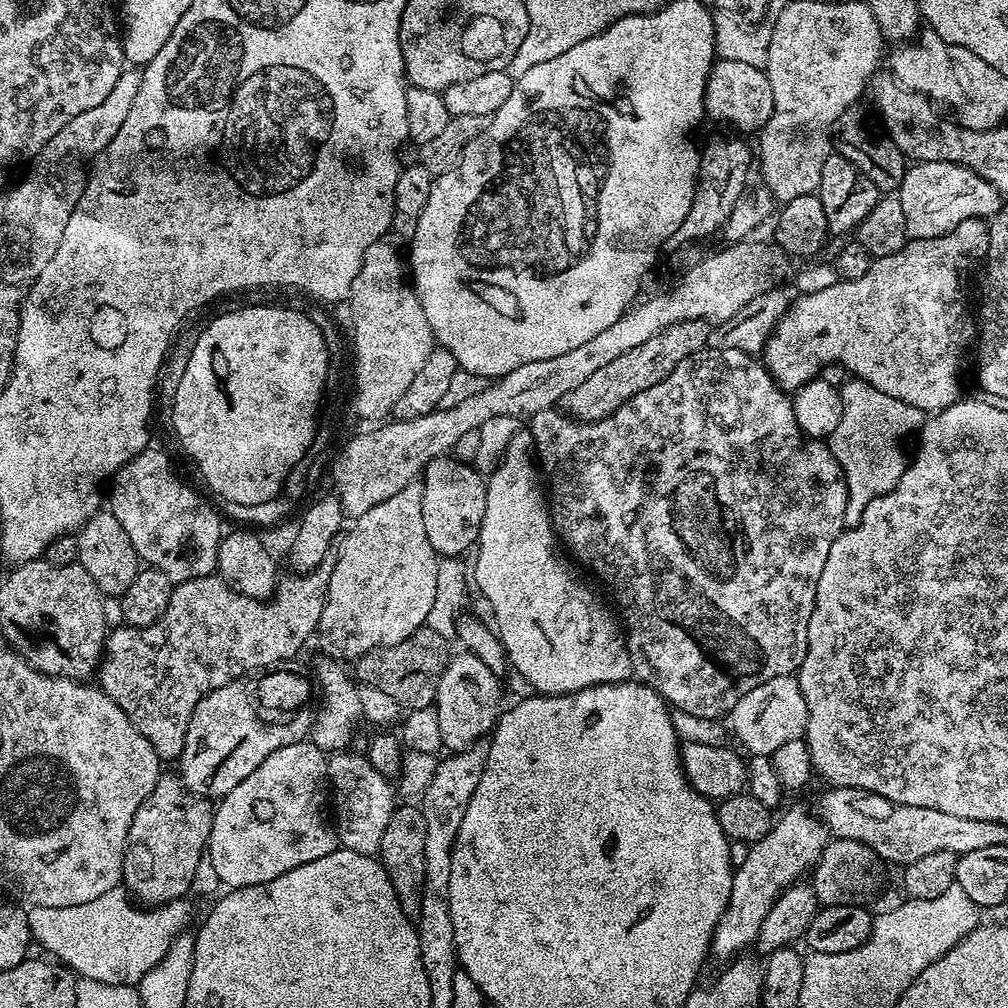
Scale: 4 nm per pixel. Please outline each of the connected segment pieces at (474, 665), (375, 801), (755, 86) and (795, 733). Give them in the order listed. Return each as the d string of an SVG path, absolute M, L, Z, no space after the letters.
M461 651L461 656L453 655L444 667L442 678L438 682L434 711L438 729L441 731L442 745L449 753L460 752L476 741L485 739L496 727L500 719L501 677L495 676L474 653Z
M345 750L342 752L334 752L331 753L327 757L328 761L328 774L326 777L327 783L330 785L330 800L332 803L332 800L334 803L336 803L336 820L334 816L334 827L336 829L336 839L338 841L339 847L342 848L349 848L350 850L354 850L354 854L362 854L363 856L376 856L377 853L380 851L380 847L382 846L382 834L386 834L386 826L390 822L390 818L392 817L393 811L394 811L394 803L392 804L392 790L394 794L394 788L392 785L392 788L390 785L389 777L383 776L379 772L378 769L375 769L374 766L371 765L370 760L368 759L367 755L361 754L360 756L356 752L352 752L353 750Z
M717 59L707 78L704 91L704 113L707 119L734 124L739 133L761 131L772 117L776 106L773 87L764 68L747 65L734 59Z
M795 675L779 676L778 678L770 678L770 682L766 682L762 686L754 686L754 690L746 693L732 707L730 719L732 719L732 728L730 724L731 735L733 732L749 748L749 753L752 756L771 757L772 752L778 750L778 746L801 739L807 733L808 711L806 710L806 698L802 698L799 679Z

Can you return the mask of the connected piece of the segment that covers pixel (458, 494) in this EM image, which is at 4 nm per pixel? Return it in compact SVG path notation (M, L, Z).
M451 454L439 456L429 462L423 470L424 492L419 493L422 523L426 525L426 538L434 546L437 557L463 557L468 549L479 541L482 518L486 510L486 480L472 464L464 464Z

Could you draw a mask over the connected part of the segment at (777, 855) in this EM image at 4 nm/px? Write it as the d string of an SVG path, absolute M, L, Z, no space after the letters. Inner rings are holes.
M792 808L784 817L777 819L774 826L770 830L770 834L766 834L766 838L762 838L758 843L751 845L747 849L748 852L744 856L744 861L735 865L732 873L732 889L730 890L730 898L726 910L721 914L720 920L716 924L716 929L712 935L711 955L715 956L732 956L735 952L740 952L743 948L748 948L757 943L760 935L760 927L762 922L766 922L766 914L770 914L770 910L774 906L774 902L791 884L797 883L801 879L800 876L804 871L807 873L816 867L820 860L823 850L830 841L830 833L824 826L823 820L819 815L807 812L804 808Z

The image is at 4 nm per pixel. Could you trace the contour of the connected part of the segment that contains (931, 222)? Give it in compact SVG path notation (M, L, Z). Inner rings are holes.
M954 162L913 163L905 171L898 195L902 202L902 214L906 214L906 230L913 240L938 238L967 220L991 218L1002 207L998 189L978 178L974 170Z

